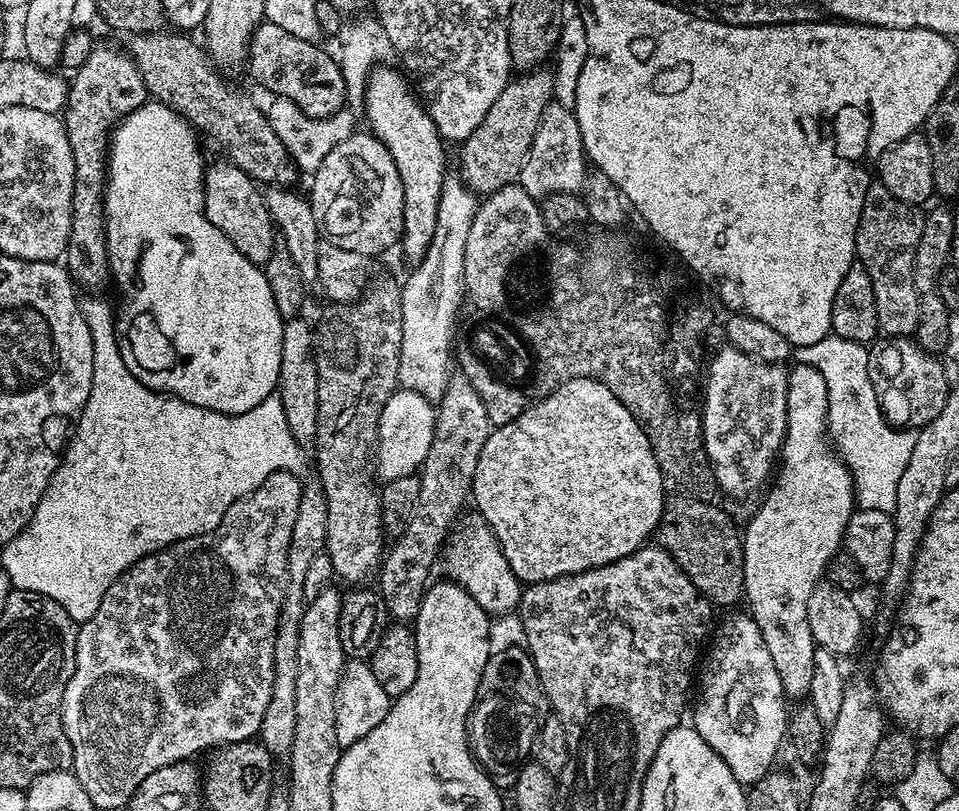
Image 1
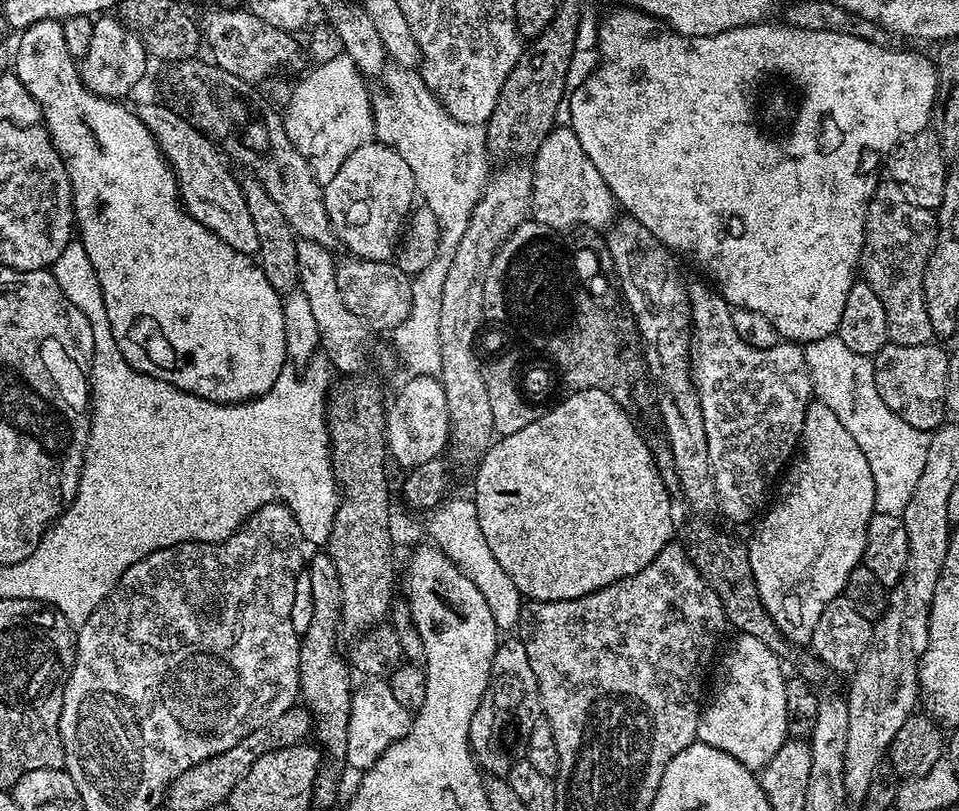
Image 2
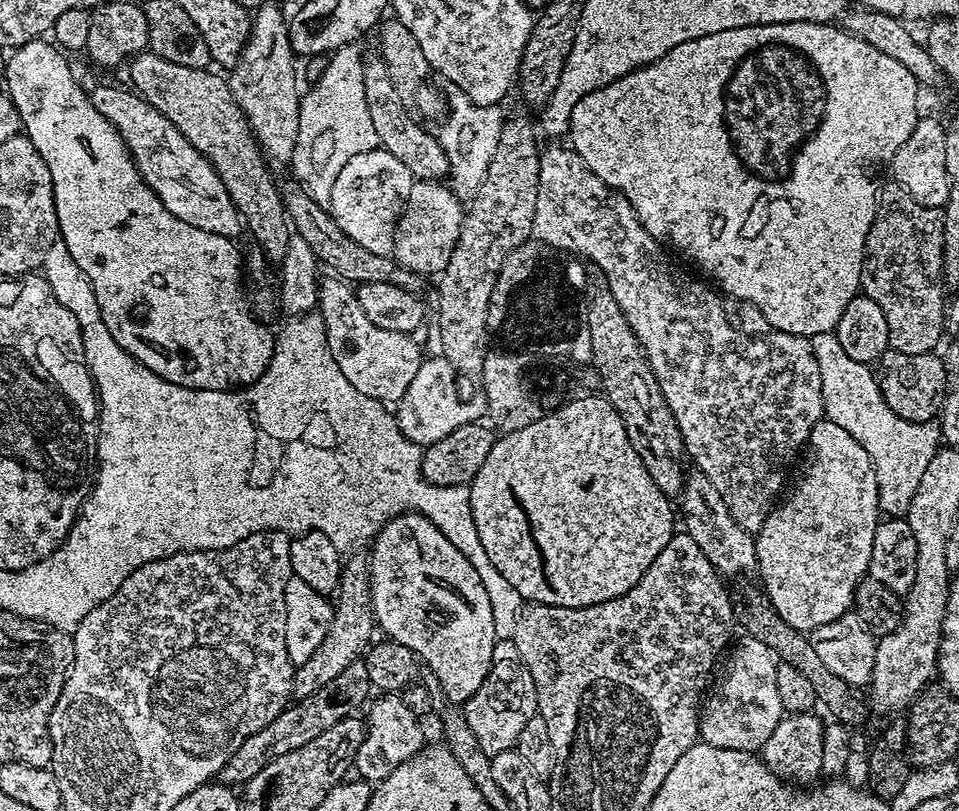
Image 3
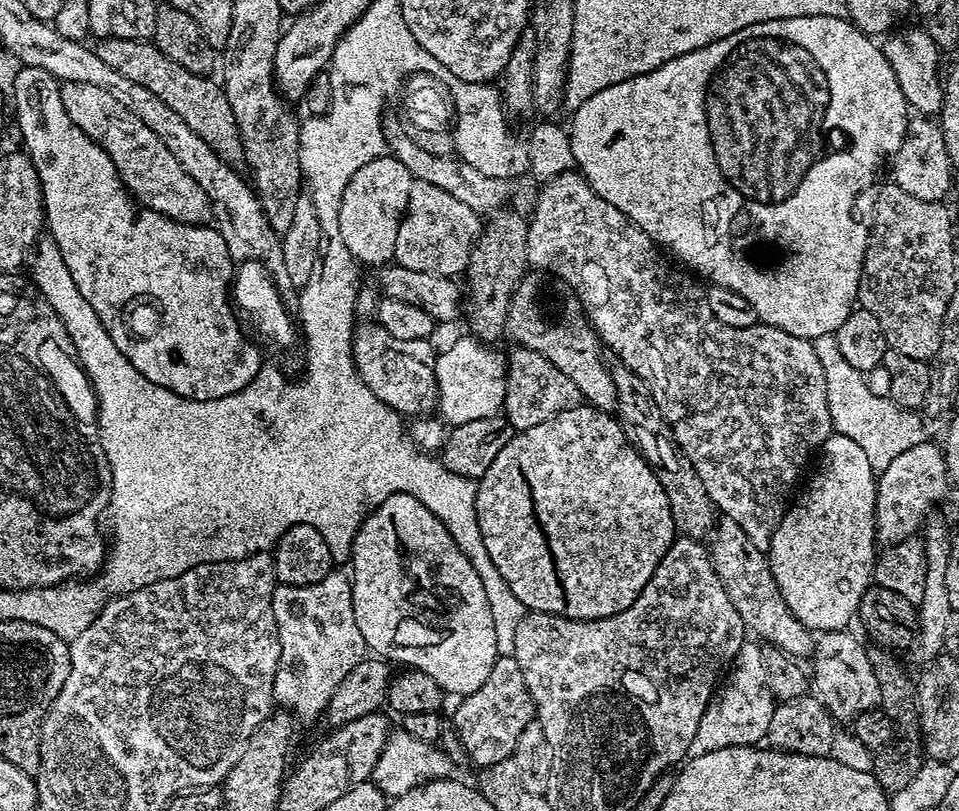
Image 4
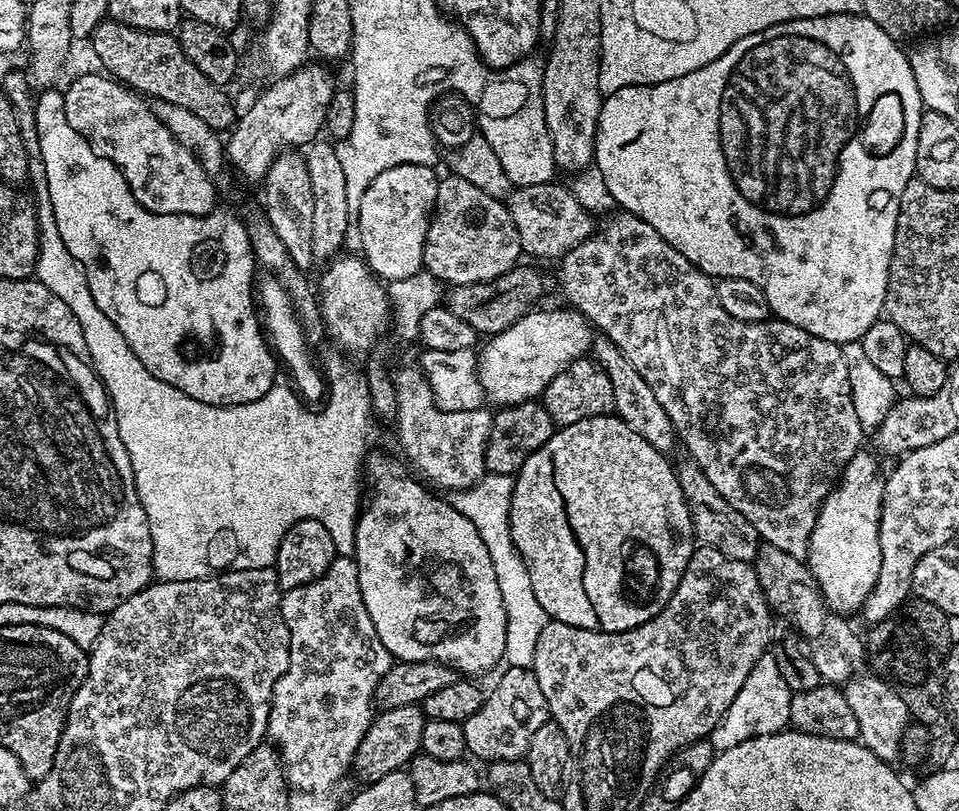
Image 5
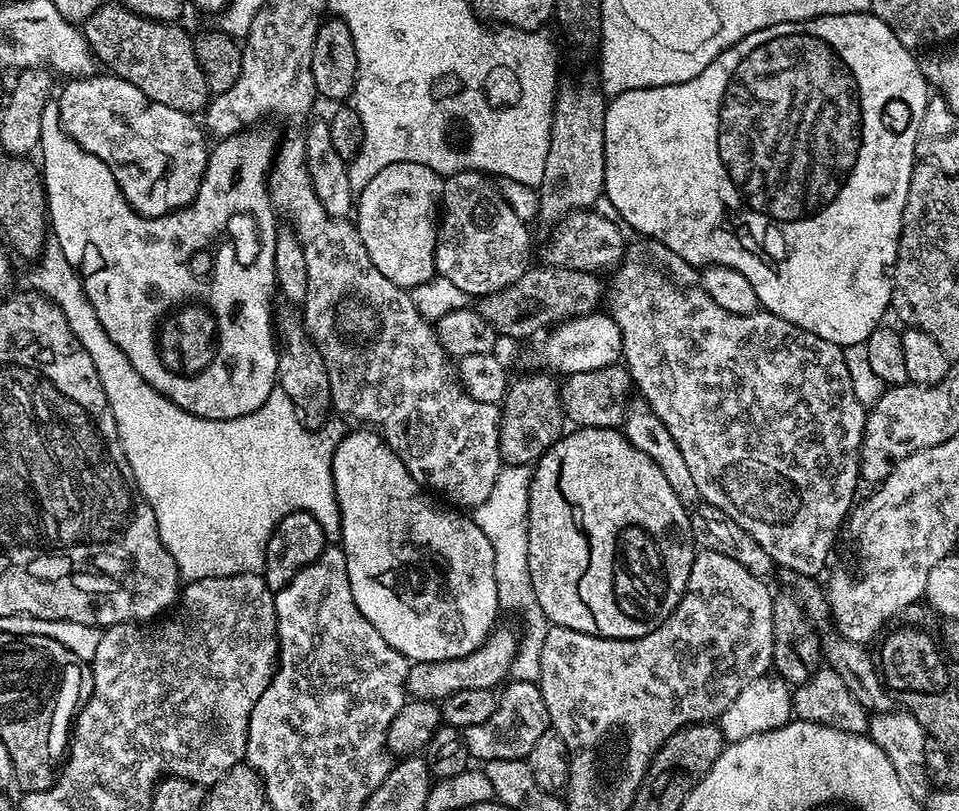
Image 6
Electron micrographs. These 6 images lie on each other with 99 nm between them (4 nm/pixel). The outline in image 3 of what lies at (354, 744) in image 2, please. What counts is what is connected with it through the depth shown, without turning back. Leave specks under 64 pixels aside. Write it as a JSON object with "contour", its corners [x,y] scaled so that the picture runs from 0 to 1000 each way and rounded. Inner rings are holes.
{"contour":[[[396,856],[383,869],[380,909],[371,926],[369,952],[381,964],[395,964],[404,959],[412,947],[419,945],[429,932],[438,928],[443,921],[442,903],[438,899],[439,889],[431,878],[423,875],[416,857]],[[389,867],[389,868],[388,868]],[[388,868],[388,869],[387,869]]]}

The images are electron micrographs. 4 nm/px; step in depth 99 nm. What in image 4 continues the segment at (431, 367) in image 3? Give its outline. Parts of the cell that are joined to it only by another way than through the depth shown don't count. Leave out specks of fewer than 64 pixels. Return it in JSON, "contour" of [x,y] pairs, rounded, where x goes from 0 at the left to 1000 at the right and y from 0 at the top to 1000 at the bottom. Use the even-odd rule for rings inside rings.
{"contour":[[[496,417],[480,419],[471,424],[467,430],[460,433],[455,440],[455,487],[457,490],[458,517],[464,524],[474,525],[494,520],[498,515],[511,515],[518,512],[526,502],[526,487],[528,486],[528,444],[525,438],[512,434],[513,429]]]}

